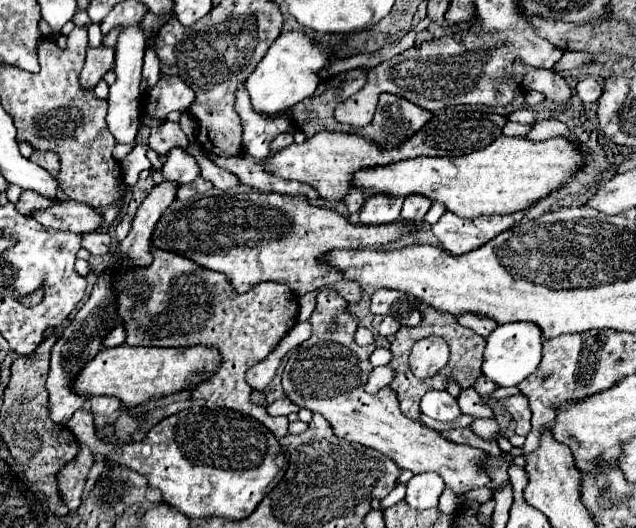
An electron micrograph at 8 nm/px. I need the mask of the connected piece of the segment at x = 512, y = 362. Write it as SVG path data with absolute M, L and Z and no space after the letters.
M506 323L506 325L498 325L486 339L482 371L498 387L512 387L536 371L540 357L542 357L540 329L532 323Z

